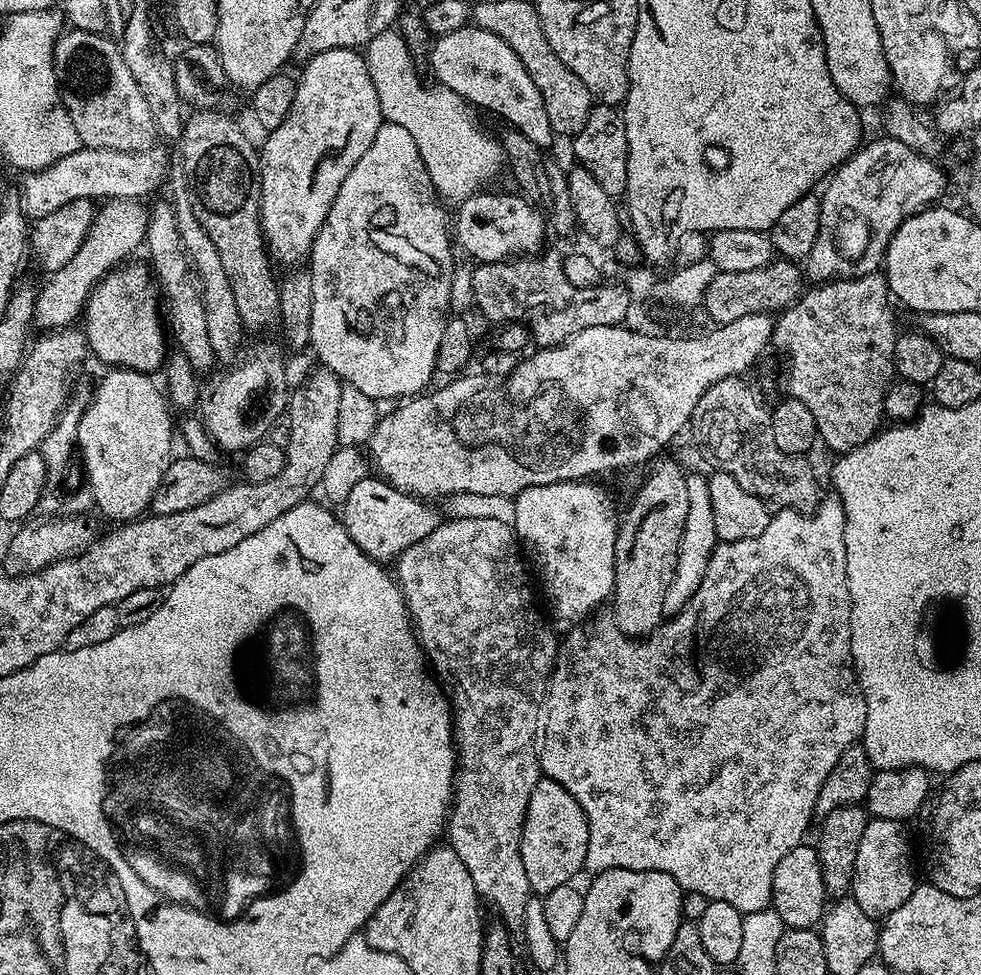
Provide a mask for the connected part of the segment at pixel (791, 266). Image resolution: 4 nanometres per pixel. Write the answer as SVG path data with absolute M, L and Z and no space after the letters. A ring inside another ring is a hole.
M776 258L773 259L771 264L767 264L756 270L742 270L742 274L717 272L710 284L706 286L702 308L708 311L709 318L713 320L711 323L716 326L729 324L738 318L746 318L750 314L758 314L759 312L767 312L769 314L779 313L801 295L800 276L802 280L802 272L801 269L799 272L796 268L799 267L793 261Z

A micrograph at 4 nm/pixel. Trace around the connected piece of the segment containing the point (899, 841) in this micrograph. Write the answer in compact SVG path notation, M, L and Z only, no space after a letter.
M872 818L869 819L866 830L862 830L862 842L858 842L858 858L854 862L850 896L858 902L858 906L862 906L862 910L866 910L866 914L874 918L883 918L898 910L898 906L902 906L902 902L910 898L910 894L917 886L918 877L912 869L912 848L908 845L908 836L904 833L904 828L905 825L898 820Z

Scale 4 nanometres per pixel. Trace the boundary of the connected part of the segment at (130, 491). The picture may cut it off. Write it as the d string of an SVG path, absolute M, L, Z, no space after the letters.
M113 367L99 382L92 404L83 409L78 426L79 455L86 473L86 487L92 494L93 505L104 516L118 522L131 522L149 511L154 494L172 463L171 444L174 437L172 416L165 393L156 386L149 373L131 368Z

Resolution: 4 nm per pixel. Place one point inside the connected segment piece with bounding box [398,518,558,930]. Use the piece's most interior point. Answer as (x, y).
(467, 594)

